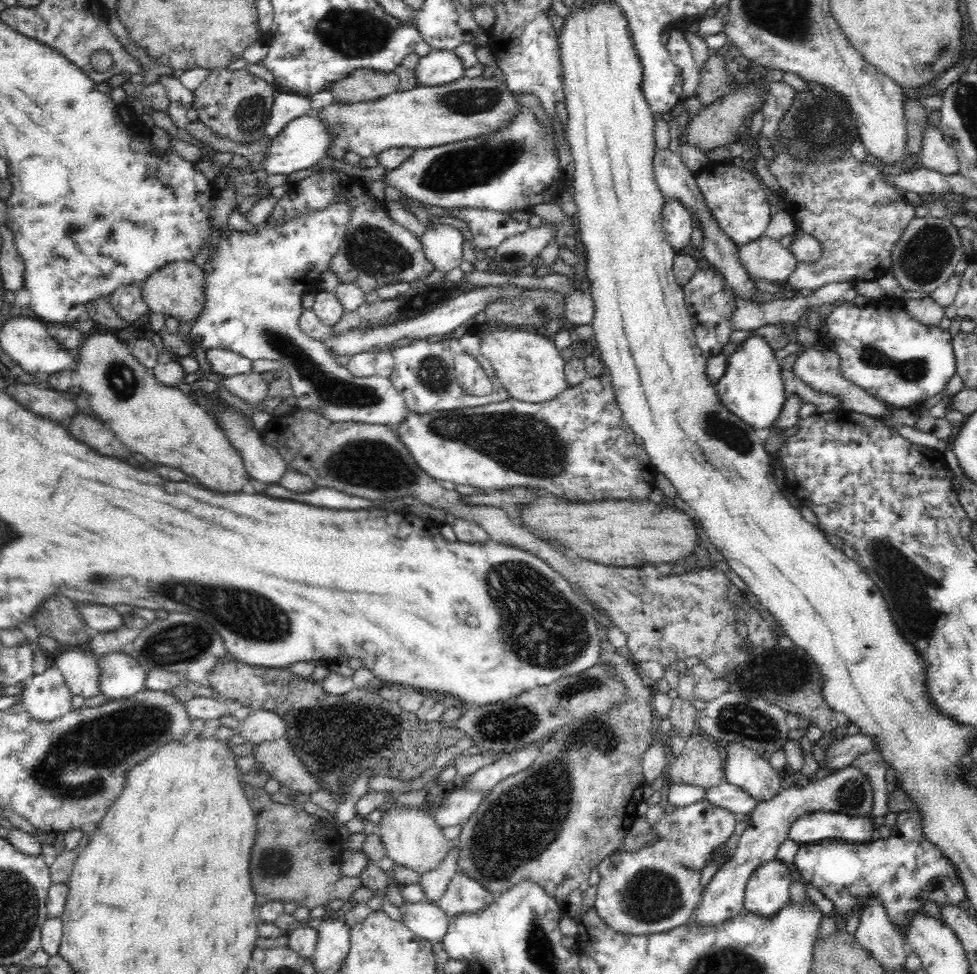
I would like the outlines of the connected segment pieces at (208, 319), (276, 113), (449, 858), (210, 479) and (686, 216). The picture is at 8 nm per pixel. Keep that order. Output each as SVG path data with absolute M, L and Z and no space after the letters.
M340 201L339 203L331 203L324 210L311 211L308 214L295 216L293 219L284 220L282 226L274 226L274 228L264 228L256 234L242 234L242 231L232 233L232 236L224 238L222 244L218 246L216 254L212 256L212 260L208 260L208 264L204 266L205 278L204 278L204 306L200 311L199 318L195 320L191 327L190 334L186 339L193 349L202 347L205 350L211 348L221 348L226 350L232 350L243 357L253 360L280 360L284 368L288 368L289 381L294 390L293 396L296 396L298 400L298 408L310 409L314 412L322 413L324 417L332 422L361 422L364 424L382 425L389 427L397 427L403 419L407 418L410 414L410 410L405 405L405 398L395 389L395 386L391 383L389 377L382 377L376 374L369 377L360 378L357 375L353 375L347 369L347 367L340 366L334 361L334 357L328 352L327 348L322 342L314 340L306 336L298 327L298 320L300 314L304 309L302 307L302 300L300 296L304 295L304 292L308 292L308 282L312 280L306 280L306 278L316 278L312 272L324 272L329 270L330 259L338 252L342 238L346 232L346 224L350 220L350 207L346 201Z
M276 93L274 108L270 116L263 122L265 134L276 138L280 131L292 120L308 115L311 110L310 98L297 93Z
M452 841L452 848L448 851L448 854L443 858L442 864L433 871L427 872L420 877L419 885L424 891L425 900L439 904L439 900L446 892L447 886L451 881L451 878L457 873L456 870L456 849L454 849Z
M110 334L88 336L80 345L80 356L76 360L76 374L80 374L80 390L90 394L91 408L107 423L116 438L130 450L140 452L150 462L160 462L164 466L176 468L186 474L186 482L196 482L206 486L206 490L249 491L249 472L245 469L240 453L226 438L223 430L202 407L182 393L176 386L162 385L145 369L142 363L128 352L128 348Z
M677 199L666 200L662 214L666 240L673 247L674 252L680 253L690 244L690 234L694 227L692 215Z

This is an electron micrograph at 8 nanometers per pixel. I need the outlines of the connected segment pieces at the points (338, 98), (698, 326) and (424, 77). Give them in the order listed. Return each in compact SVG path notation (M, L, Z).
M373 69L354 70L341 81L325 88L336 102L375 102L397 91L399 77L394 72L382 73Z
M703 266L696 270L686 284L683 284L682 290L691 317L697 347L707 359L718 356L722 353L724 346L730 343L731 334L737 330L732 323L732 316L737 307L736 296L718 271Z
M433 50L420 58L415 69L416 87L443 86L462 79L465 68L454 52Z

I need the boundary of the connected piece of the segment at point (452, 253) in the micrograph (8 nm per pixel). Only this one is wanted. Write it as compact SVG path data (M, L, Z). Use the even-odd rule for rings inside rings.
M438 225L427 228L427 231L419 239L424 256L434 265L434 270L445 275L460 266L462 261L462 233L458 229L451 225Z

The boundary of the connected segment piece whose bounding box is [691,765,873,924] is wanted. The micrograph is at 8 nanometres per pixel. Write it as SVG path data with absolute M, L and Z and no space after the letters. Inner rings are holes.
M848 765L828 777L824 777L818 781L810 781L805 787L791 787L782 790L774 800L762 802L762 804L754 806L754 810L748 814L748 825L740 836L736 850L729 858L729 861L724 863L723 867L720 867L713 875L711 882L701 894L701 901L697 904L691 920L697 922L697 924L716 924L716 922L724 922L724 920L743 912L744 890L747 880L759 866L762 866L762 863L776 859L780 845L787 839L791 823L798 817L810 814L813 811L840 812L853 814L854 816L861 814L862 816L872 817L872 804L873 791L870 783L868 783L868 779L866 779L866 775Z

